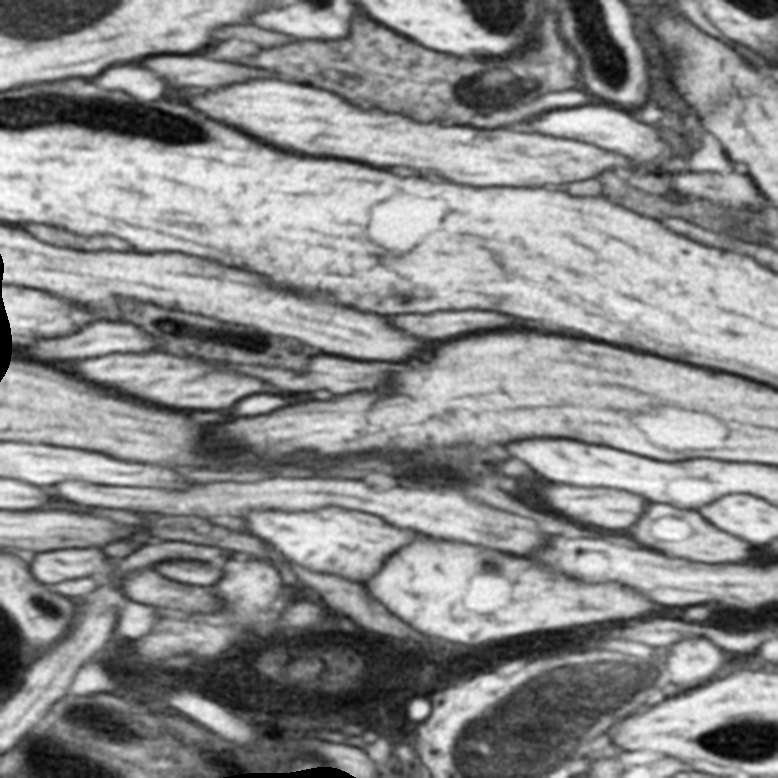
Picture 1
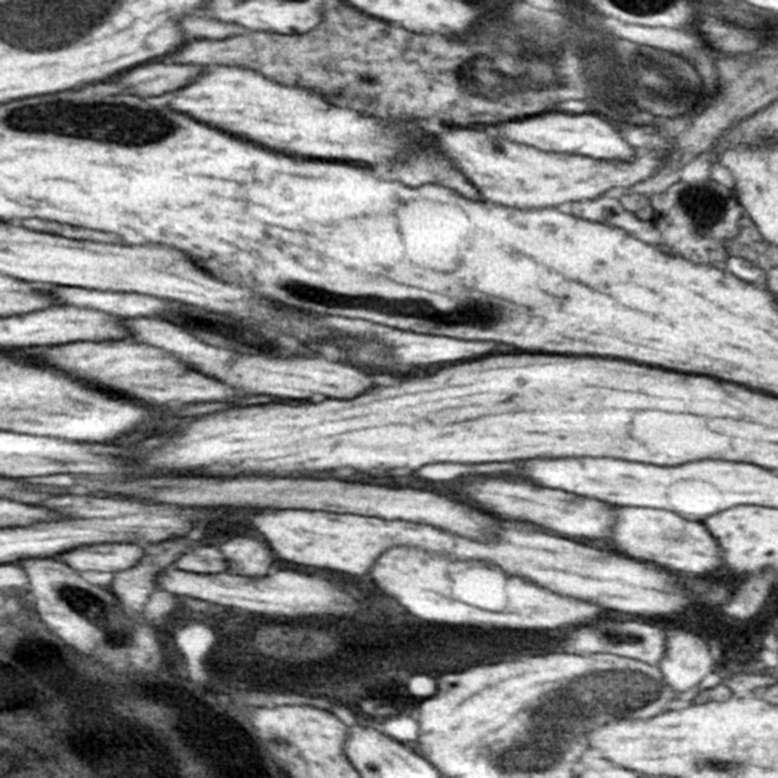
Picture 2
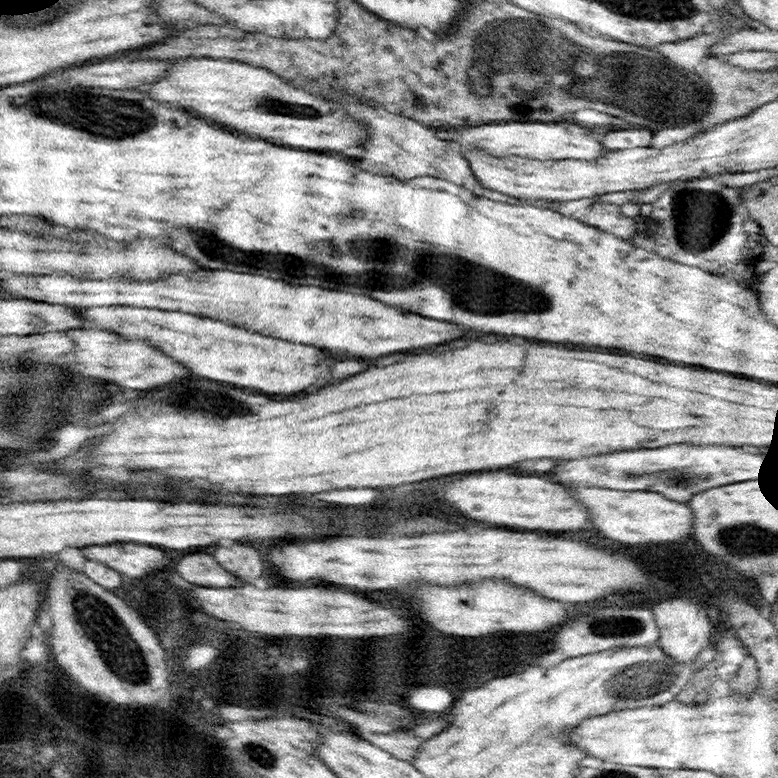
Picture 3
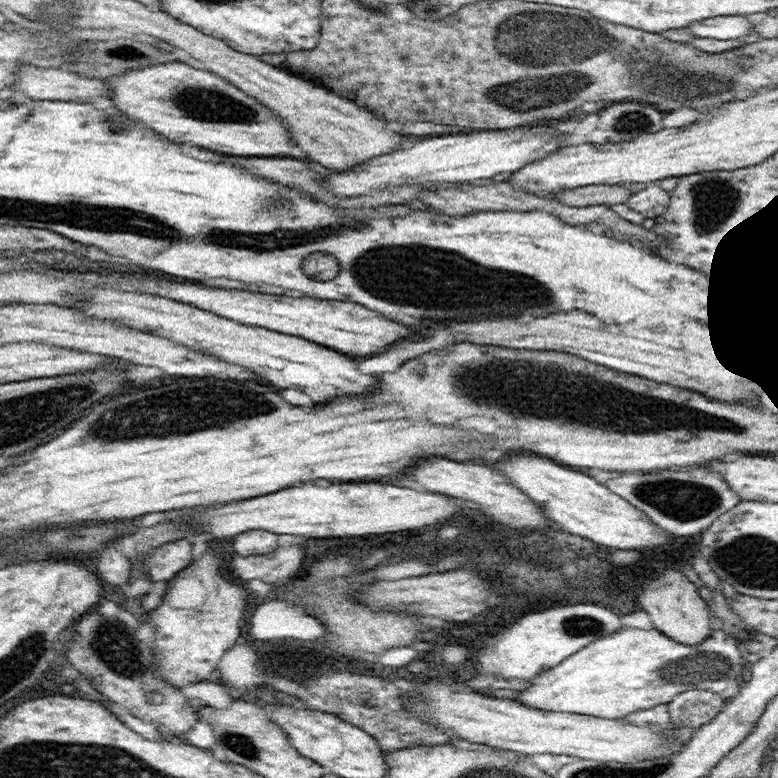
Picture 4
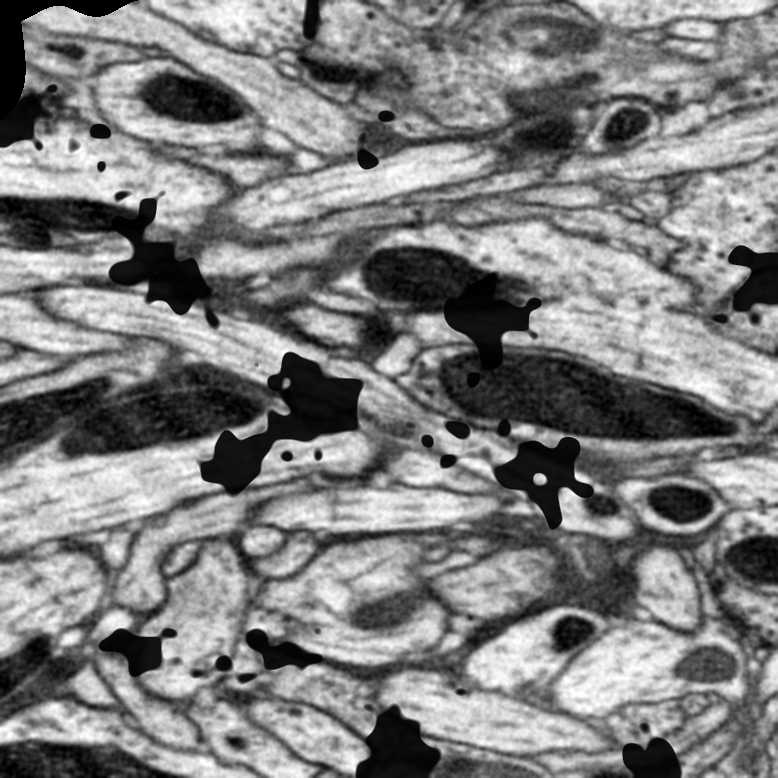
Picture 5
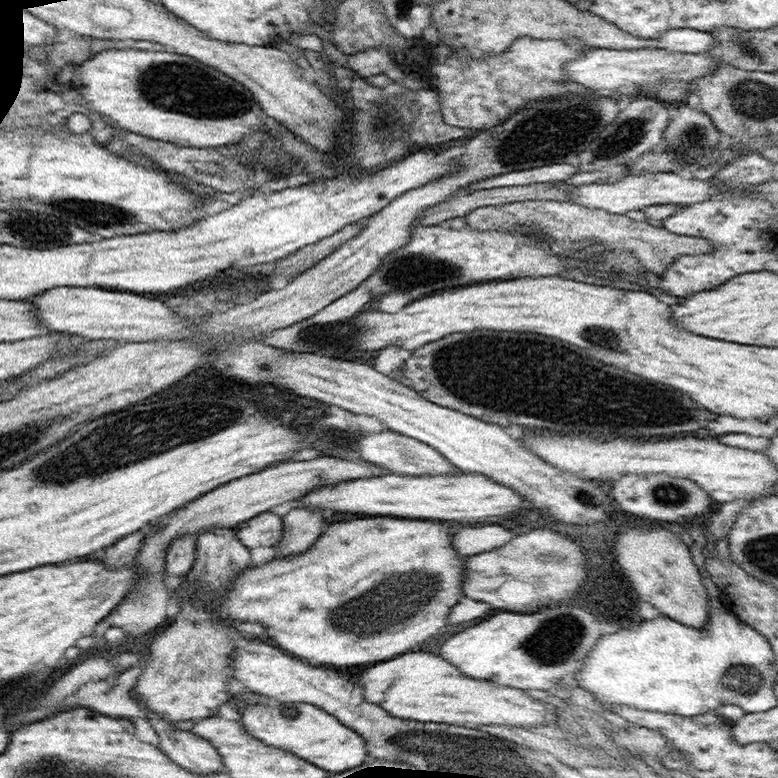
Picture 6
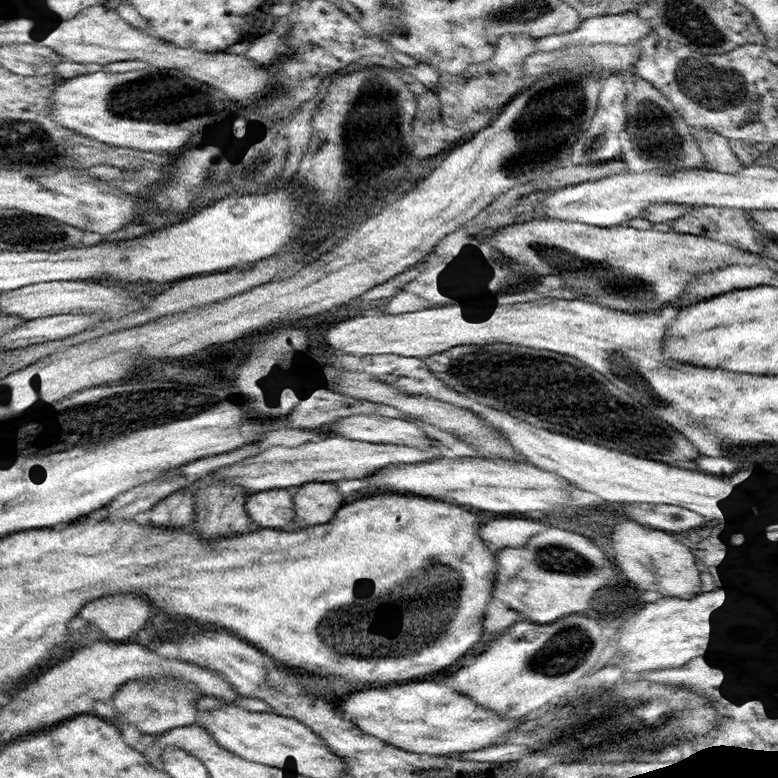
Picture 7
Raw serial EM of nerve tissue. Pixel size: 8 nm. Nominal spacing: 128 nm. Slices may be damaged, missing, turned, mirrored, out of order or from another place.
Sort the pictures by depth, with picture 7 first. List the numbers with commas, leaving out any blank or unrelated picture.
7, 6, 5, 4, 3, 2, 1

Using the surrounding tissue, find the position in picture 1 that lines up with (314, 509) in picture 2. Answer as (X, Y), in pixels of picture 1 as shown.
(331, 514)

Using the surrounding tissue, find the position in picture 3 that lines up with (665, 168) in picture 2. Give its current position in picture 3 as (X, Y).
(660, 172)

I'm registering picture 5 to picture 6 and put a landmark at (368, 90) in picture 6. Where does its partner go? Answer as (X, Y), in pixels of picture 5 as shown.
(356, 91)

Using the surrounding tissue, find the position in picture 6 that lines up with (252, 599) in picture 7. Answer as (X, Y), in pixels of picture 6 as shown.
(259, 609)

